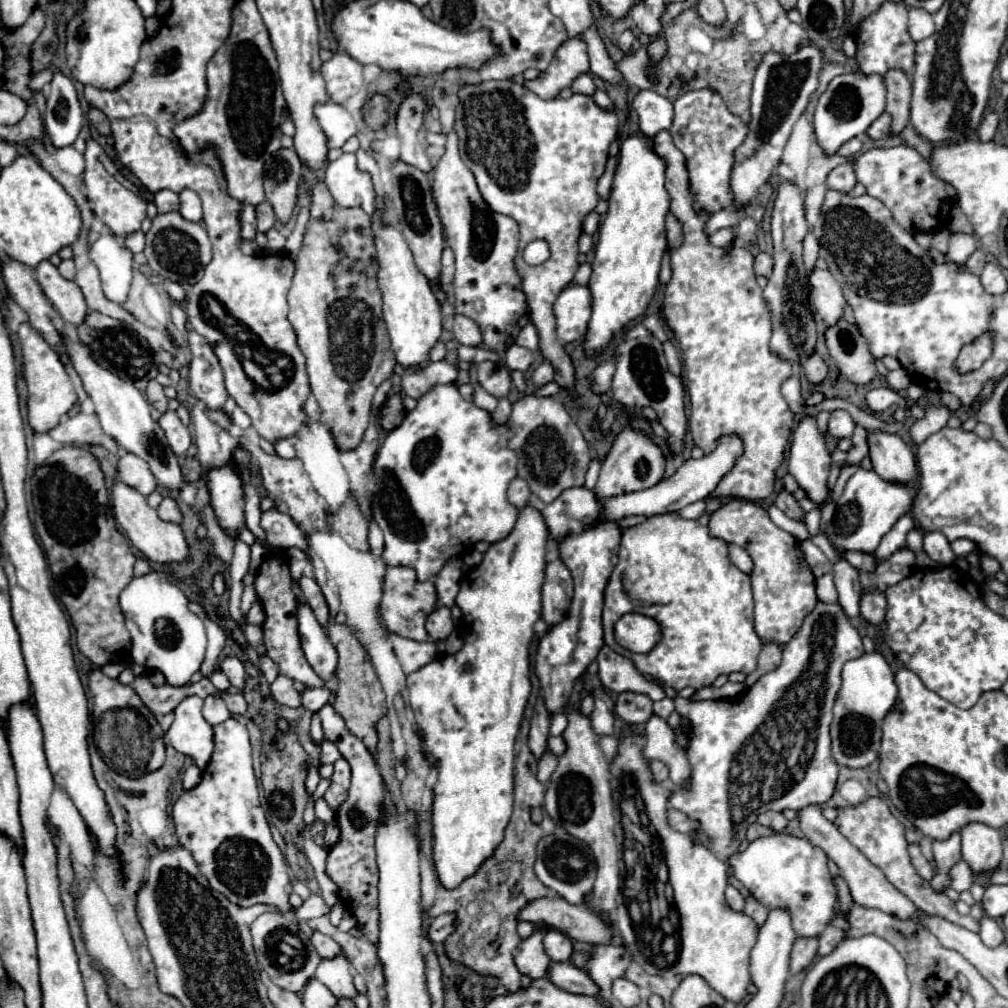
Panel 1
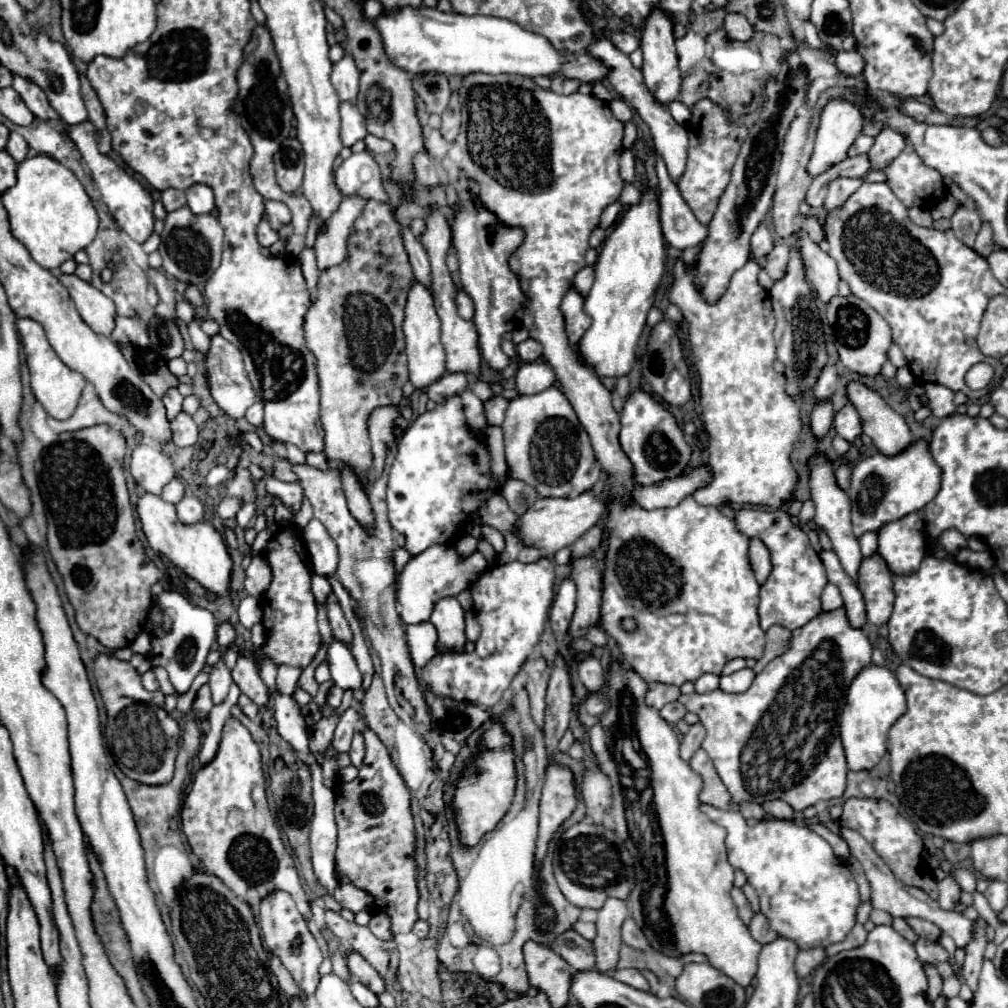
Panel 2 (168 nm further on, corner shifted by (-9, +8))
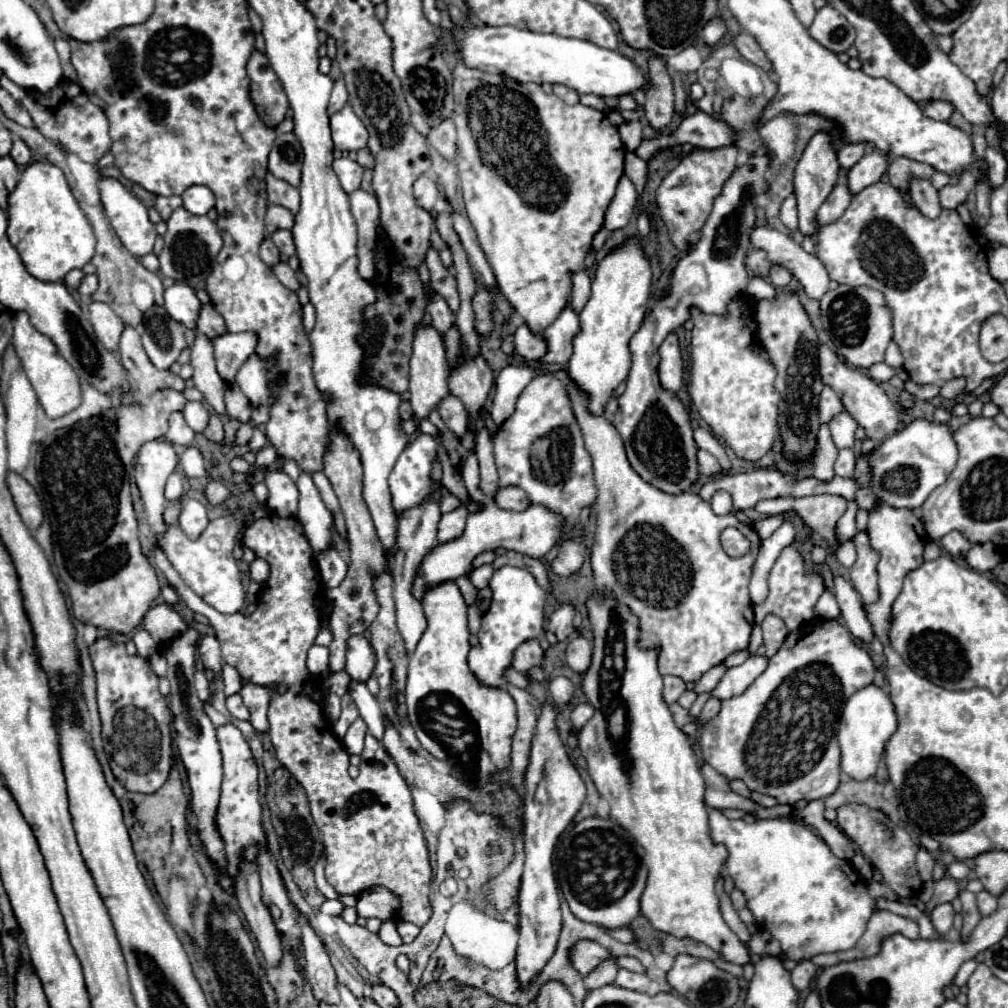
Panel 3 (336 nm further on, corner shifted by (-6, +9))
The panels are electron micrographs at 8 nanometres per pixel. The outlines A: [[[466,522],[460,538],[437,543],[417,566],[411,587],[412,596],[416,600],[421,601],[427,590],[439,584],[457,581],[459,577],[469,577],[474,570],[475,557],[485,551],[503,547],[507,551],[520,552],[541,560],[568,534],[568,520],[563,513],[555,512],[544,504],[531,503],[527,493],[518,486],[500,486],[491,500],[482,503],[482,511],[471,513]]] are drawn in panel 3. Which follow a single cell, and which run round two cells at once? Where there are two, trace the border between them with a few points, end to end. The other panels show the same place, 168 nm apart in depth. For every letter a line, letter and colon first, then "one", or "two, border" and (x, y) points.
A: two, border (494, 497), (494, 501), (501, 508), (508, 510), (522, 511), (531, 504)

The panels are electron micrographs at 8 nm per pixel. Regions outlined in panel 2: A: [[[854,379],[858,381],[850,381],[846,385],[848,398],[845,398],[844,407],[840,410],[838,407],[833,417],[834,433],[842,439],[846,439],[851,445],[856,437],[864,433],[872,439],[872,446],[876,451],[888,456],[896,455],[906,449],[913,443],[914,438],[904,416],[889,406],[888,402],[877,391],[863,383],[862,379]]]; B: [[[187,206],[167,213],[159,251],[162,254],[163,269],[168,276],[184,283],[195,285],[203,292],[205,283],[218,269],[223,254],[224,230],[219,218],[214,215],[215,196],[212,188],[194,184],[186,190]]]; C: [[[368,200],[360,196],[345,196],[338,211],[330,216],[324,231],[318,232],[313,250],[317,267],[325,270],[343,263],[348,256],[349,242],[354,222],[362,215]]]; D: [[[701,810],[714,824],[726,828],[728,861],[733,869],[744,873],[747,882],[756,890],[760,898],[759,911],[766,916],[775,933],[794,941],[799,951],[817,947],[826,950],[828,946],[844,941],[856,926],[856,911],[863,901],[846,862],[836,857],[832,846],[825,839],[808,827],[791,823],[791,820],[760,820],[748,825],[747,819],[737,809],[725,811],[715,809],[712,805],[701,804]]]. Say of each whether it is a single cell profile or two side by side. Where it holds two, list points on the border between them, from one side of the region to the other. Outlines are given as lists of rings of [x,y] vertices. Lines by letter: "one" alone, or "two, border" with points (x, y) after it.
A: two, border (846, 402), (848, 401), (857, 412), (861, 420), (861, 430), (863, 432)
B: two, border (187, 205), (196, 214), (213, 213)
C: one
D: one

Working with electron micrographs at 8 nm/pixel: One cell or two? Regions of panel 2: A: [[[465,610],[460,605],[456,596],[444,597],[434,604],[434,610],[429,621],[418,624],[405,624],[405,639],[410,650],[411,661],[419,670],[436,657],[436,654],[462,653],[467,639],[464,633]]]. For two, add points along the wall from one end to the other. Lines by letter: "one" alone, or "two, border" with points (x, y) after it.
A: two, border (430, 620), (429, 622), (435, 628), (436, 649), (439, 653)

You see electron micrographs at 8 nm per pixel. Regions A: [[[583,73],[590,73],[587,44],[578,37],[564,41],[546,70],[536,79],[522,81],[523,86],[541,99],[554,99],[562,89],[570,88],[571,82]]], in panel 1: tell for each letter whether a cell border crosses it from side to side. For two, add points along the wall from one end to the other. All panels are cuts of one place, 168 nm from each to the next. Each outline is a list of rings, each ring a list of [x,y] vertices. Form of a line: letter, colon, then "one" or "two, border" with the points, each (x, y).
A: one

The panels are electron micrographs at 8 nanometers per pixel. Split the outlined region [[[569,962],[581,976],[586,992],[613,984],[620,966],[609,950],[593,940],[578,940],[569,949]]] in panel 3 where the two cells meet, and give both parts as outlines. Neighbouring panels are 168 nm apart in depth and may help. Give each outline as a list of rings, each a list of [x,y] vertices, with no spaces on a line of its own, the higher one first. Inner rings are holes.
[[[589,939],[578,940],[569,949],[569,962],[579,976],[591,972],[591,969],[601,964],[609,956],[610,953],[607,948],[599,944],[599,942]]]
[[[613,955],[606,957],[601,964],[591,969],[591,972],[581,976],[580,979],[584,982],[585,991],[588,992],[594,988],[601,988],[606,984],[613,984],[619,968],[620,966]]]

